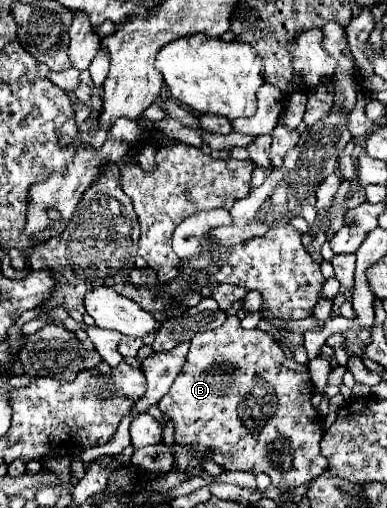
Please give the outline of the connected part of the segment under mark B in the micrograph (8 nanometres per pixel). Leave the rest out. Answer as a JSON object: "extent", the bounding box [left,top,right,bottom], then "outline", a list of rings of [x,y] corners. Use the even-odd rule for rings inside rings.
{"extent":[158,315,328,489],"outline":[[[228,315],[224,325],[212,331],[196,333],[190,341],[190,353],[184,369],[178,373],[170,391],[160,399],[158,407],[162,413],[170,415],[176,423],[176,443],[196,445],[200,453],[208,447],[214,449],[212,461],[230,471],[252,471],[266,473],[272,485],[286,489],[296,489],[298,485],[316,479],[328,469],[326,457],[320,451],[320,439],[324,435],[318,411],[312,401],[312,379],[306,365],[286,359],[284,351],[272,337],[262,329],[242,329],[236,315]]]}

